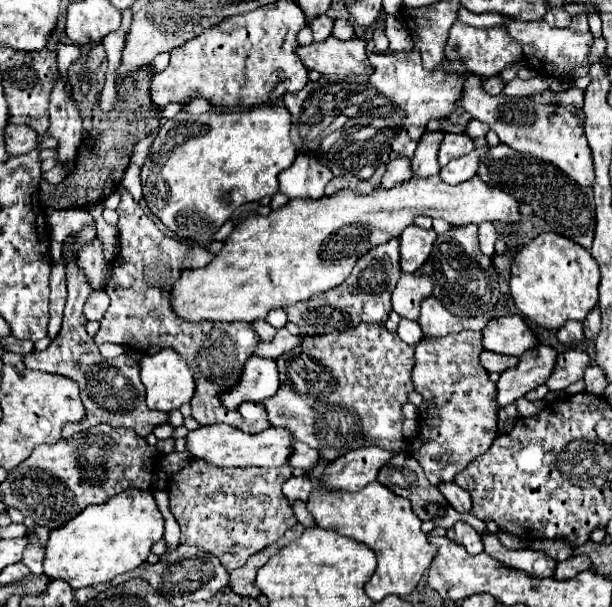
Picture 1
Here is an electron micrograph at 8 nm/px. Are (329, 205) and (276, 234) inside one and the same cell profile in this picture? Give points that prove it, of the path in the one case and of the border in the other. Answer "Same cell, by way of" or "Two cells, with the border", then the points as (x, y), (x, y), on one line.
Same cell, by way of (282, 238)

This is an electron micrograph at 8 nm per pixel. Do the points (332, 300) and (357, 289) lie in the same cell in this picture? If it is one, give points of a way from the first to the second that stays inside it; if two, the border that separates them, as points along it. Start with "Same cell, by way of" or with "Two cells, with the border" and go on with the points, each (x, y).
Same cell, by way of (336, 292)

